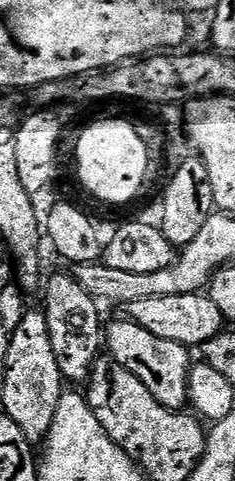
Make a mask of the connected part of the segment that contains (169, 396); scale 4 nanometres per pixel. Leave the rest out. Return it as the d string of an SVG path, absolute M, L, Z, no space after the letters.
M129 318L121 319L111 328L109 325L104 332L104 344L109 355L113 356L116 362L120 362L124 370L132 370L132 374L136 374L136 378L140 378L140 382L148 386L156 402L160 402L165 408L185 409L190 398L188 378L192 367L191 349L180 342L156 338L156 334L148 334L148 330L144 330Z

